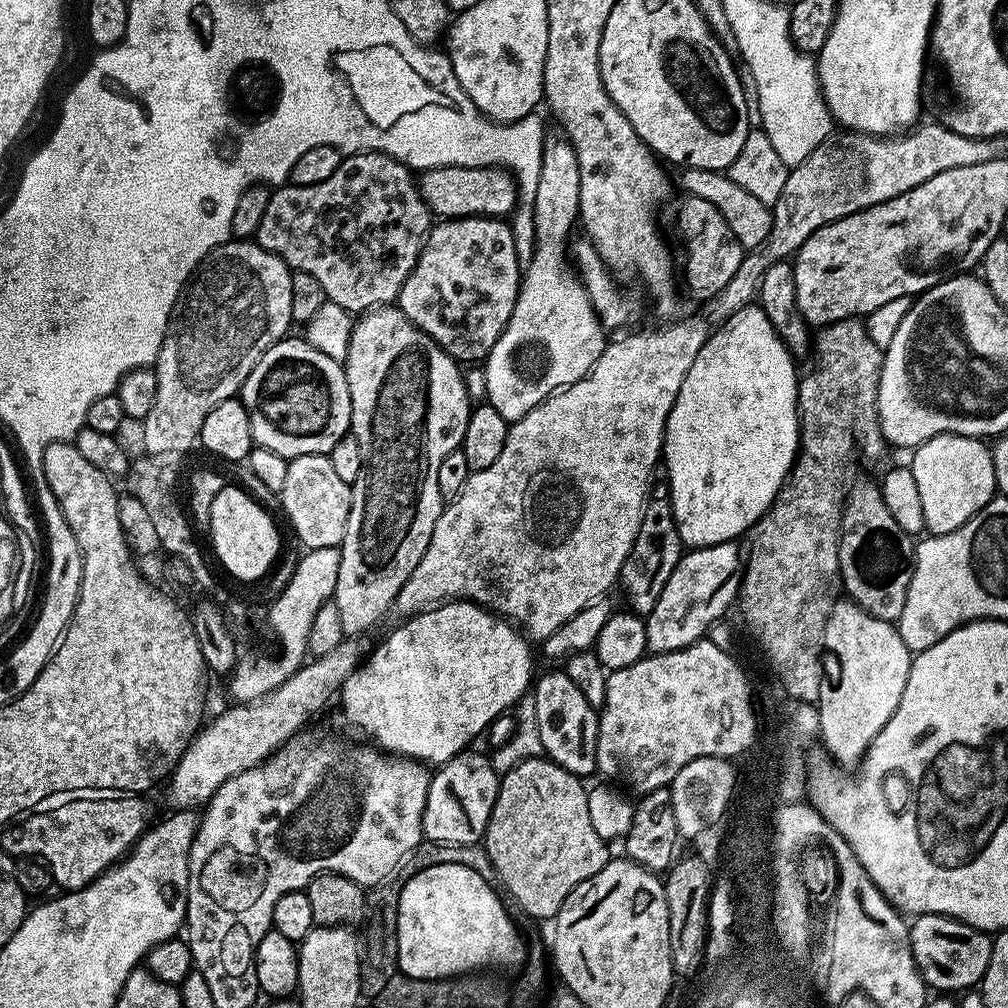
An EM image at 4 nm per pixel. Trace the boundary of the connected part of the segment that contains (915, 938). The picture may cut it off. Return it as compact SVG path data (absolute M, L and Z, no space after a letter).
M920 914L913 920L916 921L911 921L908 937L914 962L929 989L940 994L960 994L975 989L986 974L986 966L990 966L993 937L952 916Z

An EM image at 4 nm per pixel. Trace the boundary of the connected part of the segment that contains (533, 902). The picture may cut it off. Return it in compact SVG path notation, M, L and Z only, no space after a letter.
M531 756L518 762L508 773L501 775L498 798L484 831L482 848L488 851L487 863L498 878L500 875L501 882L508 887L509 894L521 908L520 912L537 922L555 918L570 890L594 878L594 874L598 874L598 870L602 870L602 866L609 862L609 845L590 822L587 806L589 789L584 784L581 777L570 774L562 766L540 756Z

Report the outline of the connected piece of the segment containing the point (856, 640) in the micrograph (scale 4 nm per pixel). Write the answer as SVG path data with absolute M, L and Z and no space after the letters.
M847 598L837 599L832 606L832 613L824 627L823 647L832 651L836 664L840 667L840 677L836 684L821 687L818 707L820 711L819 739L824 739L828 747L827 755L837 765L859 765L864 751L874 742L876 735L890 722L898 702L902 698L902 690L906 690L906 678L910 674L914 656L908 651L906 642L902 642L900 629L891 620L874 618L866 610L862 610L856 603Z

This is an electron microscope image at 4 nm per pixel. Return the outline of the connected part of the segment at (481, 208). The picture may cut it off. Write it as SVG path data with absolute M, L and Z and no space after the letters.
M438 166L419 175L420 193L433 217L455 220L462 216L511 217L516 210L516 180L505 168L494 166Z

